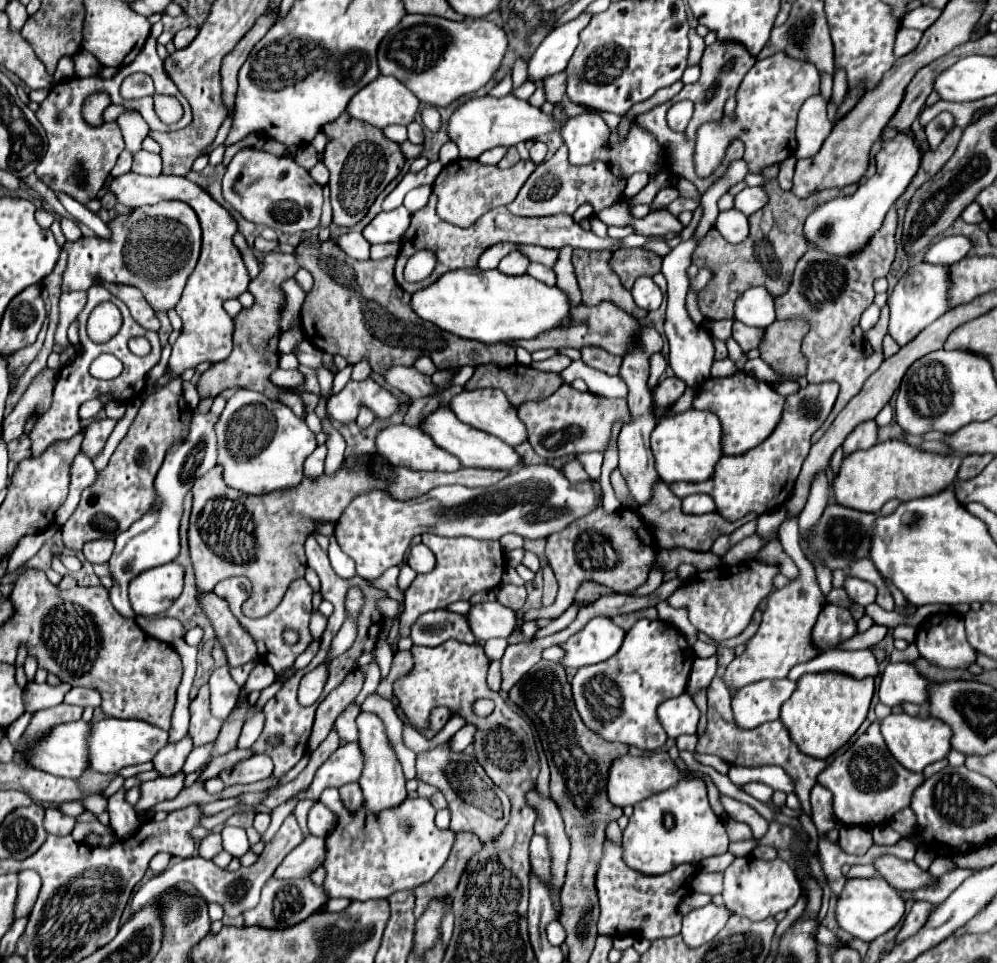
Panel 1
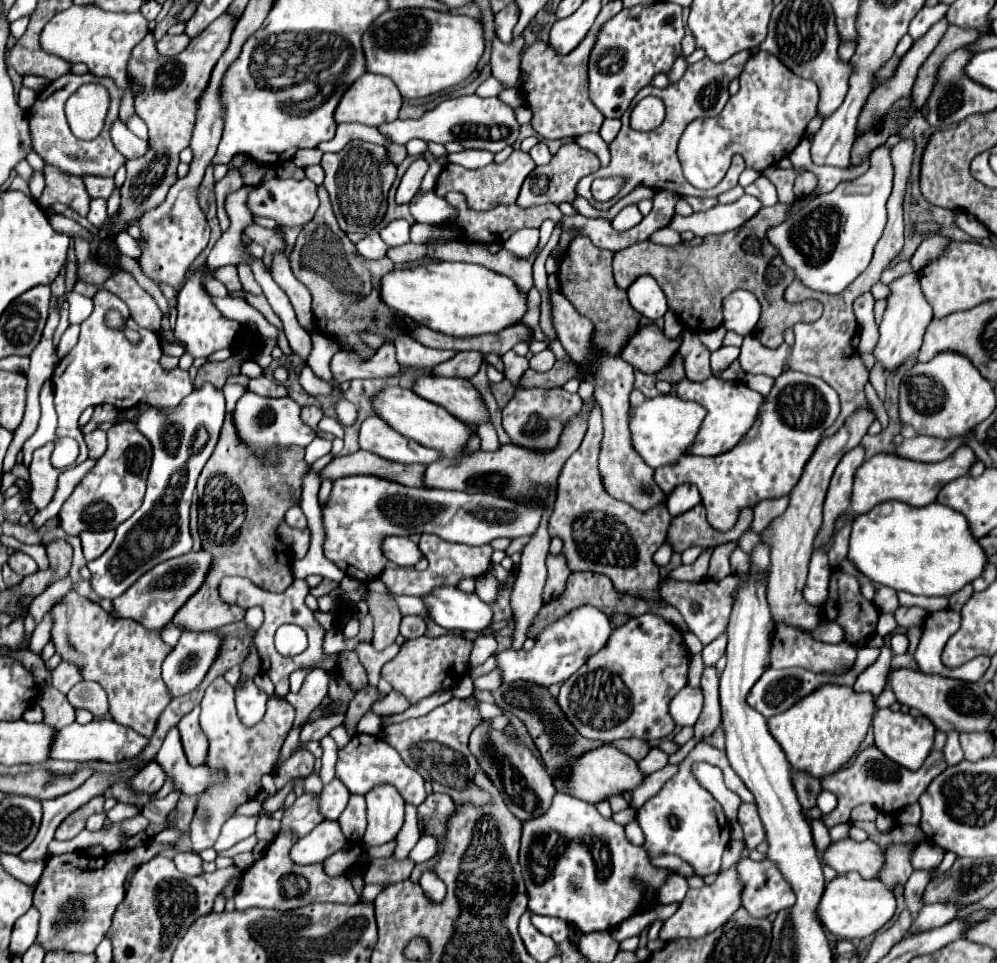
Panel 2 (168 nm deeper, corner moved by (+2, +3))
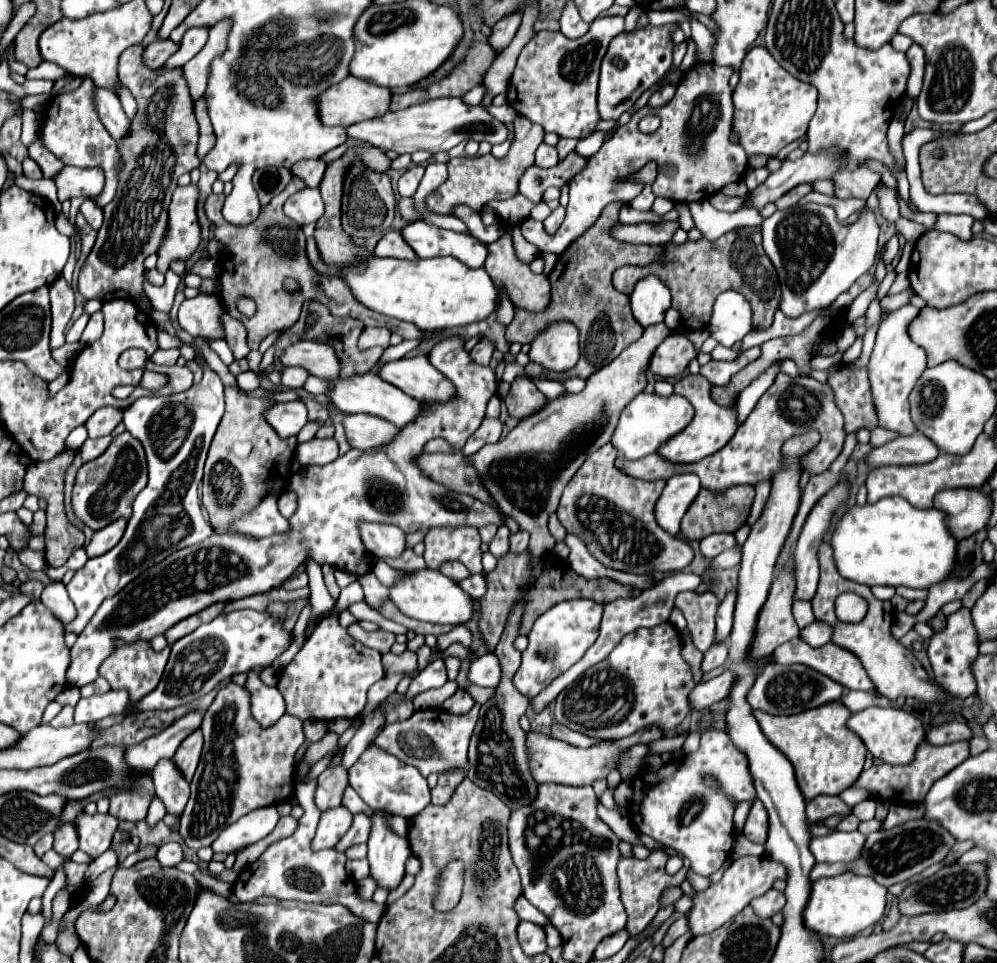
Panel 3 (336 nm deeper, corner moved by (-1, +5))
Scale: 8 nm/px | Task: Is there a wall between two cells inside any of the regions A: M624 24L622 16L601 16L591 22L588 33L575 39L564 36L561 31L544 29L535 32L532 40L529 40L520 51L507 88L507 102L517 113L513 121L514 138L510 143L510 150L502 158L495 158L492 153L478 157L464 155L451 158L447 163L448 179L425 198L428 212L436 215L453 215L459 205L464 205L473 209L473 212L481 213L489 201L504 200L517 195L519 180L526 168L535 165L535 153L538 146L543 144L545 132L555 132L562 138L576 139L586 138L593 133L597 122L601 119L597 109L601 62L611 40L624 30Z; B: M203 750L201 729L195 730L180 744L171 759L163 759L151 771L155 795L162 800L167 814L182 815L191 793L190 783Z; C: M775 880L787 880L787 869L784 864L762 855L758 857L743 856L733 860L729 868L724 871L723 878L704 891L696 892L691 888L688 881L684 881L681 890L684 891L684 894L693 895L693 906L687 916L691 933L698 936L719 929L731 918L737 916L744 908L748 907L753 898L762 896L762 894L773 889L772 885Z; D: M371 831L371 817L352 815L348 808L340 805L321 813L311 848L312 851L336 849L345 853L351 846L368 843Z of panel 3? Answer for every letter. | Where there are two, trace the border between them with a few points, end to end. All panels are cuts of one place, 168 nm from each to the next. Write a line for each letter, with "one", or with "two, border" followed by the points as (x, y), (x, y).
A: two, border (517, 115), (523, 115), (534, 121), (545, 131)
B: two, border (171, 758), (171, 761), (188, 783)
C: one
D: two, border (353, 815), (350, 827), (335, 843), (335, 848)

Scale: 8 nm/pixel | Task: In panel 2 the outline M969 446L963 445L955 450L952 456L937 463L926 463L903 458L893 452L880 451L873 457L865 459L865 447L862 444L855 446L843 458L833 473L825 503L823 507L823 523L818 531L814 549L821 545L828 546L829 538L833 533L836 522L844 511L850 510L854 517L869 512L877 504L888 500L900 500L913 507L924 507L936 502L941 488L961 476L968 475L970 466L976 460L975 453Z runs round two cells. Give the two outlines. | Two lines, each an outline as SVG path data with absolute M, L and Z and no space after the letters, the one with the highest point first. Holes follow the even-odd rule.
M862 444L855 446L843 458L833 473L823 507L823 523L818 531L814 549L821 545L828 546L836 522L844 511L850 509L853 479L855 472L865 460L866 452Z
M966 444L944 460L937 463L926 463L903 458L896 451L890 453L880 451L873 457L865 459L862 466L857 468L853 479L849 510L856 517L888 500L900 500L913 507L924 507L936 502L939 491L948 482L968 475L970 466L978 460L973 452L973 449Z

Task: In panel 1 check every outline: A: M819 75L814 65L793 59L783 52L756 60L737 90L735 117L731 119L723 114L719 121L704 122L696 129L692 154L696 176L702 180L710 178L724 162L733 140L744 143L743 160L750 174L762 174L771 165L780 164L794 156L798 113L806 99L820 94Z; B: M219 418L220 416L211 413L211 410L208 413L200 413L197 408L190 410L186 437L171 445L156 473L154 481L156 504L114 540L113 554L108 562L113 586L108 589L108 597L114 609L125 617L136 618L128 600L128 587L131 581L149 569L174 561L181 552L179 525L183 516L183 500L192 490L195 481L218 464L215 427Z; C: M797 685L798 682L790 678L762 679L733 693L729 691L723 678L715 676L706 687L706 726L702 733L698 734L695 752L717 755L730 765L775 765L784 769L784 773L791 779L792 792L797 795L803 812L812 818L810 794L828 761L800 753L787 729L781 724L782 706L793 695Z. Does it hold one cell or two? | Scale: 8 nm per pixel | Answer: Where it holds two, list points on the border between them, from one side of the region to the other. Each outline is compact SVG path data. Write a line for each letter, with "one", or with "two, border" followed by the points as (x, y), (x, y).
A: one
B: one
C: two, border (733, 693), (731, 711), (738, 727), (753, 728), (763, 722), (779, 720)

